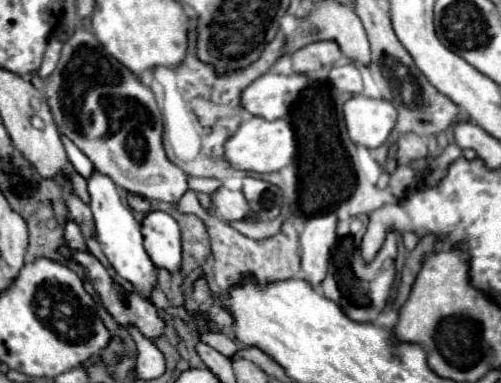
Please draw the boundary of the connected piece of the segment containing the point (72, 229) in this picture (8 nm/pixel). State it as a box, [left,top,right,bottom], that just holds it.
[64,220,87,250]

